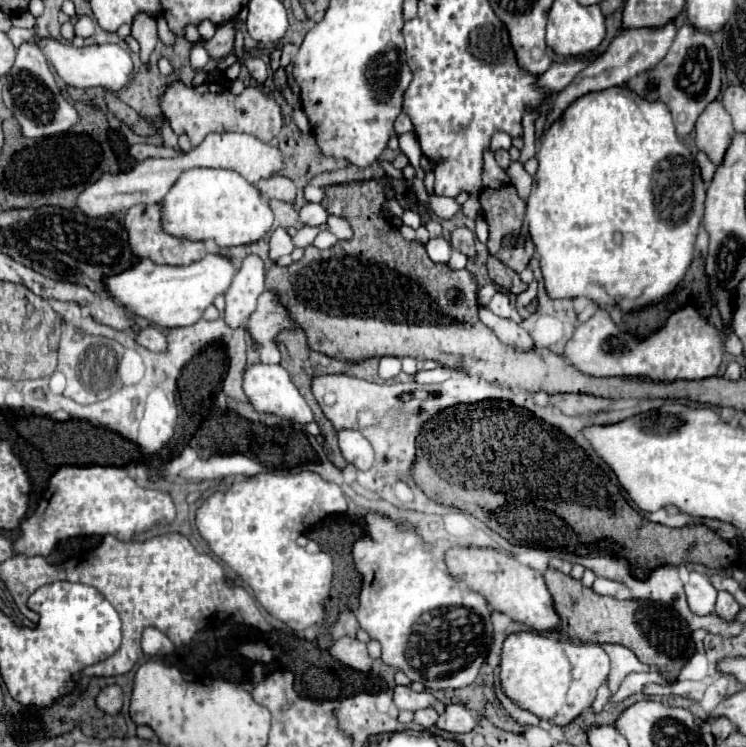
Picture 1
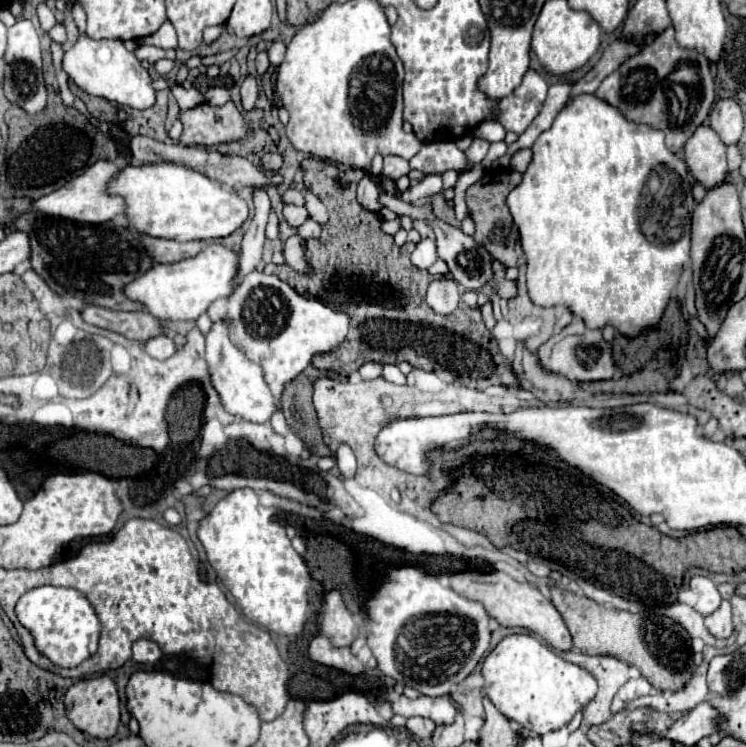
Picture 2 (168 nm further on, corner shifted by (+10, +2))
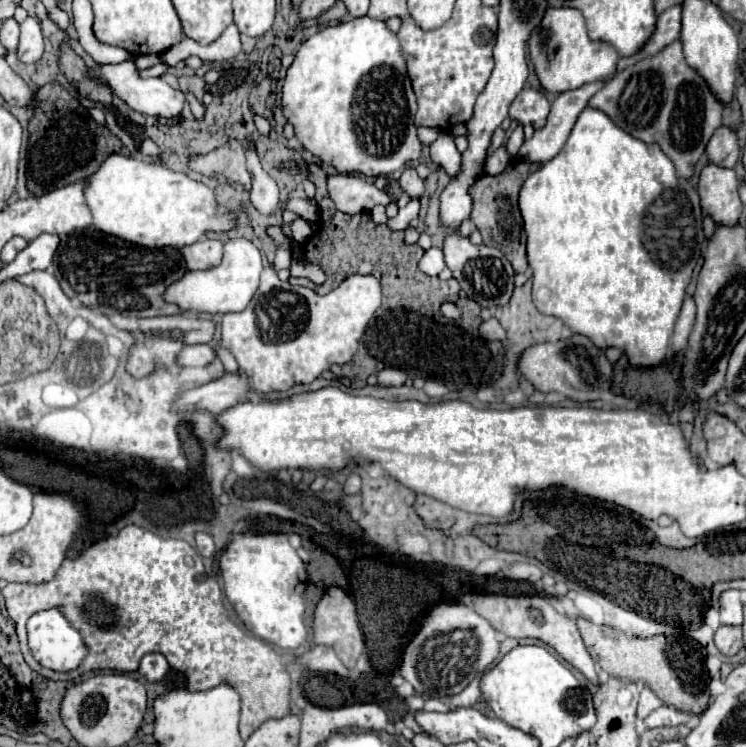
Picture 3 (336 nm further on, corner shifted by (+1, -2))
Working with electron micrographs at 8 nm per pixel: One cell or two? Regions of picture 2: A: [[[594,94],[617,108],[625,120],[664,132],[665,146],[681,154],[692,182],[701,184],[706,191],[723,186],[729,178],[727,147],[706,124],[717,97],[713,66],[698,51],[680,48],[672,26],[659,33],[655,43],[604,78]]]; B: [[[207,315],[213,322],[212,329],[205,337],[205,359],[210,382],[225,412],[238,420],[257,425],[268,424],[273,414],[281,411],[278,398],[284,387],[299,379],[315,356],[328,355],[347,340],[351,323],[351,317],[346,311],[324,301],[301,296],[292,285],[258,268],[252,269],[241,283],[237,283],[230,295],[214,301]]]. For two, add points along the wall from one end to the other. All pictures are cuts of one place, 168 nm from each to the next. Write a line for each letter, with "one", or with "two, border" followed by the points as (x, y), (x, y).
A: two, border (705, 124), (702, 124), (685, 142), (681, 154)
B: two, border (213, 323), (227, 324), (229, 339), (260, 368), (264, 382), (277, 398)

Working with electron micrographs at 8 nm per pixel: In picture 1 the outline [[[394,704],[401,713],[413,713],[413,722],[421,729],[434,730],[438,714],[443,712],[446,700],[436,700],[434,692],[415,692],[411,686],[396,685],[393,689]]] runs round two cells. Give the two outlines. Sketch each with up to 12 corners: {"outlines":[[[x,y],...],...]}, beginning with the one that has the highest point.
{"outlines":[[[396,685],[394,704],[401,713],[433,707],[443,712],[446,700],[434,692]],[[433,707],[415,710],[413,722],[421,729],[434,730],[438,720]]]}

